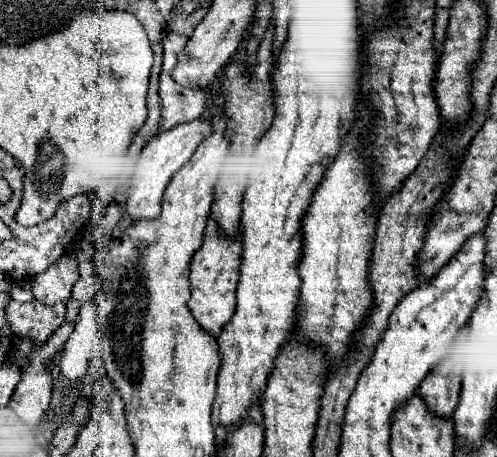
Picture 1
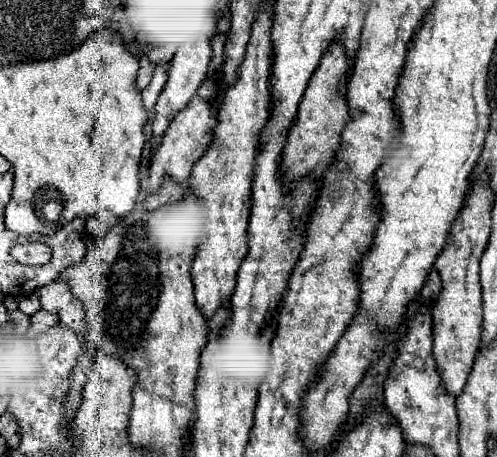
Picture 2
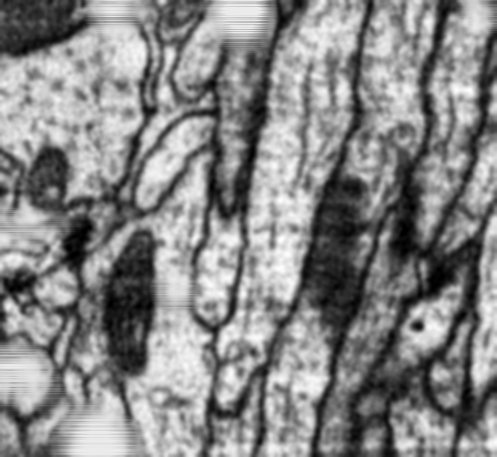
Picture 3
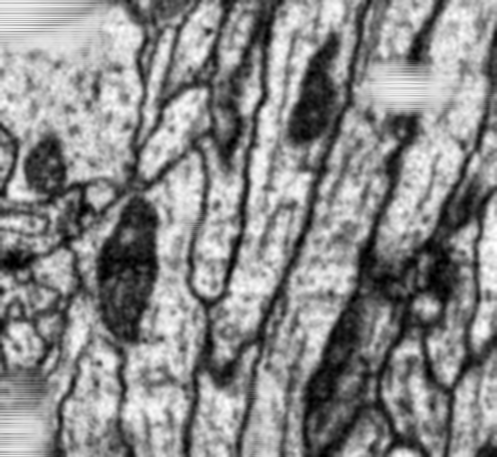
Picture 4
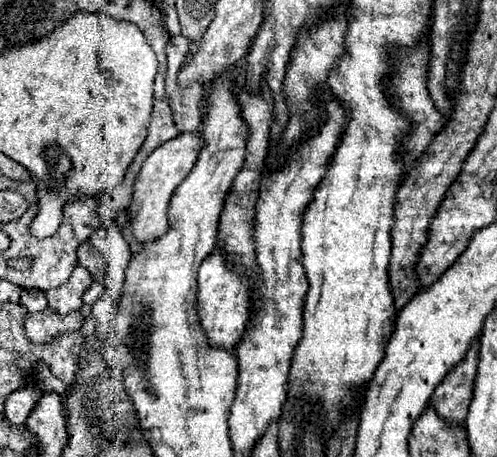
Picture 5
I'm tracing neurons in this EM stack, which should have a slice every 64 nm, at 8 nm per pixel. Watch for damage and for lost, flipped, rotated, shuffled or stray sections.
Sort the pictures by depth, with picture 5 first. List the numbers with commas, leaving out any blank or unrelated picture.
5, 1, 3, 4, 2

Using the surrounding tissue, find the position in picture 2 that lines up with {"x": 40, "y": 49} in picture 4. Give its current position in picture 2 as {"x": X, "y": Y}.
{"x": 38, "y": 75}

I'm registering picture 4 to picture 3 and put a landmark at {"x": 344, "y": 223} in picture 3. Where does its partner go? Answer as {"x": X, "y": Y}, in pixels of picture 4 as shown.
{"x": 342, "y": 205}

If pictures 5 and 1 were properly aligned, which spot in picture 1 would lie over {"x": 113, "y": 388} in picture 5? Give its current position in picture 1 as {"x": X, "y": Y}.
{"x": 98, "y": 377}

